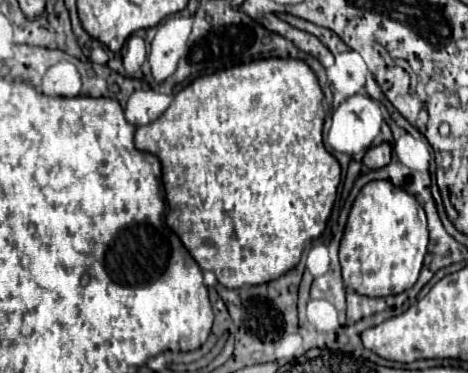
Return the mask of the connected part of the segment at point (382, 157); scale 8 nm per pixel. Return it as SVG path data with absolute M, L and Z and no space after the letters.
M378 144L372 146L366 154L364 154L364 166L368 166L370 170L378 170L384 168L386 164L390 164L390 154L392 154L392 146L390 144Z

